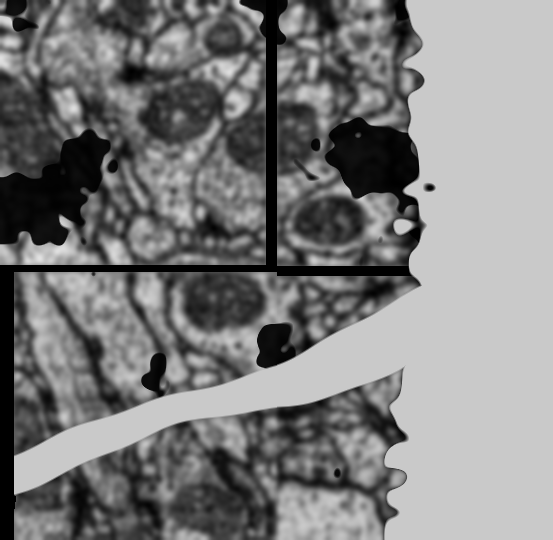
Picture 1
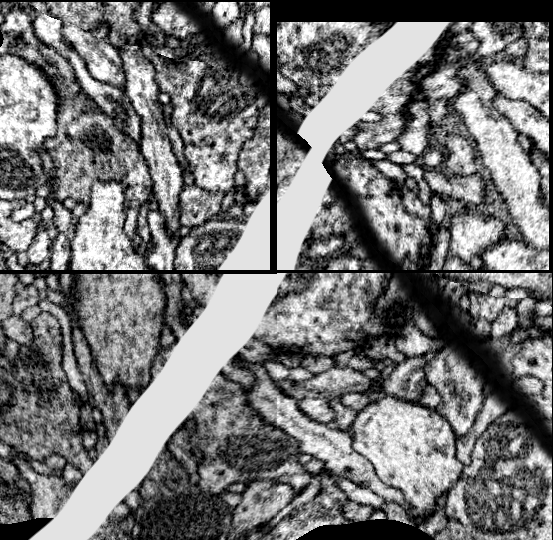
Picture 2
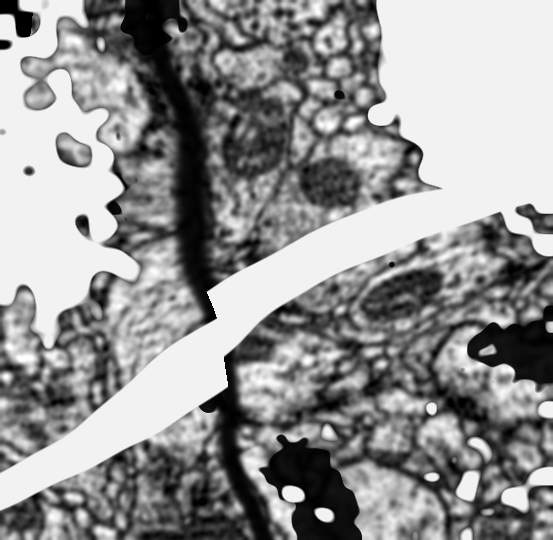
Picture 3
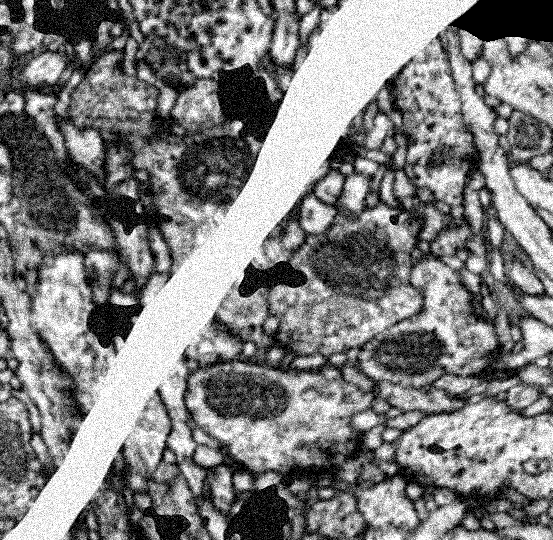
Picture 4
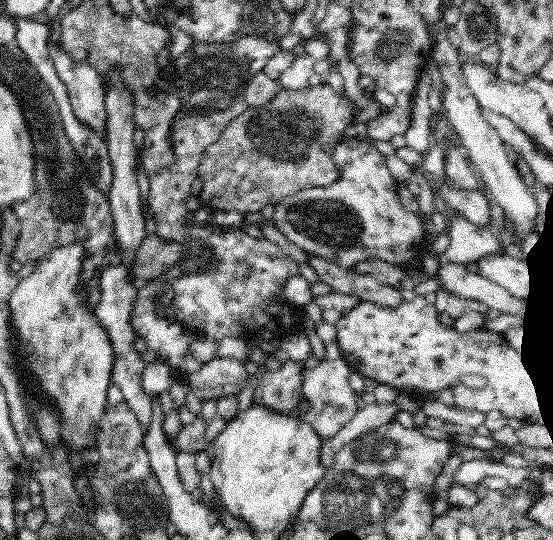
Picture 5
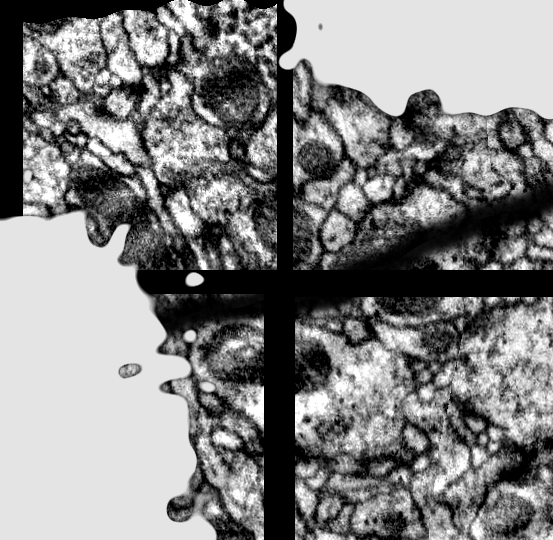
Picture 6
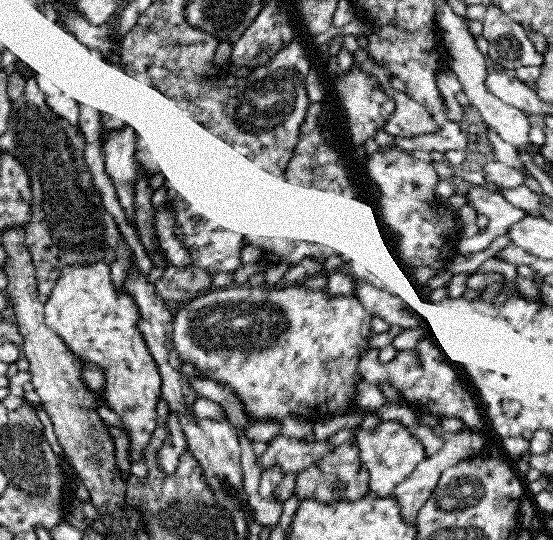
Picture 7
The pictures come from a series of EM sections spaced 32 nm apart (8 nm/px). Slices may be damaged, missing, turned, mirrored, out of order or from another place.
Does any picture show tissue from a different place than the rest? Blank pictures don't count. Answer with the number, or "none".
none

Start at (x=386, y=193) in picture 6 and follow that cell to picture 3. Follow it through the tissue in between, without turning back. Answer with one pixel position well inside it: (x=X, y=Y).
(x=327, y=122)

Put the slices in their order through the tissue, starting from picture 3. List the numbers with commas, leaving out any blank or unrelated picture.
3, 2, 5, 4, 1, 7, 6

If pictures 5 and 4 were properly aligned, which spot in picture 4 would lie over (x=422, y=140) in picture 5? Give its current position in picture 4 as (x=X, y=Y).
(x=479, y=245)

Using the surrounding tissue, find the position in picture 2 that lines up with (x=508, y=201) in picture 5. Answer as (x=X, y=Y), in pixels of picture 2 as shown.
(x=509, y=178)

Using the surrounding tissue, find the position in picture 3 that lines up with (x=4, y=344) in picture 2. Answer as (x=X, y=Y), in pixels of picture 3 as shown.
(x=37, y=365)

